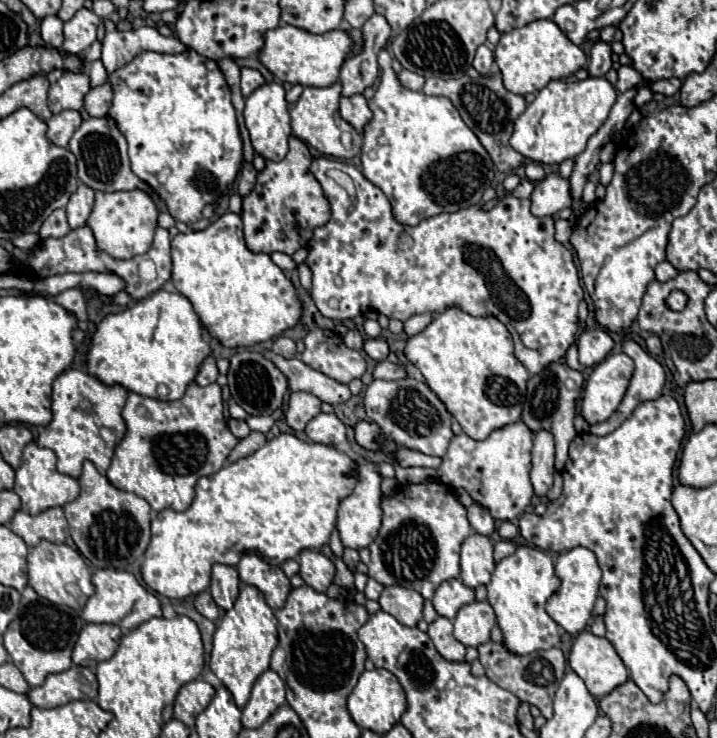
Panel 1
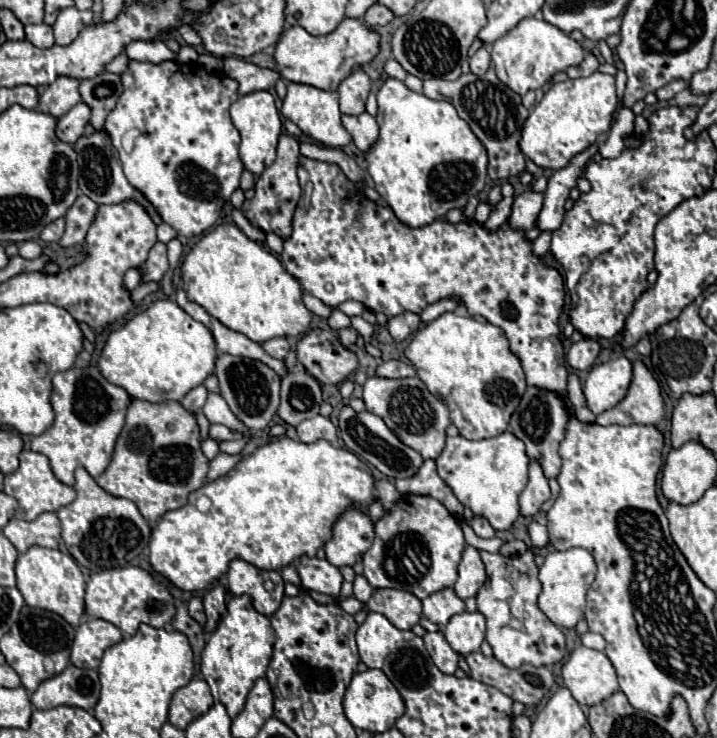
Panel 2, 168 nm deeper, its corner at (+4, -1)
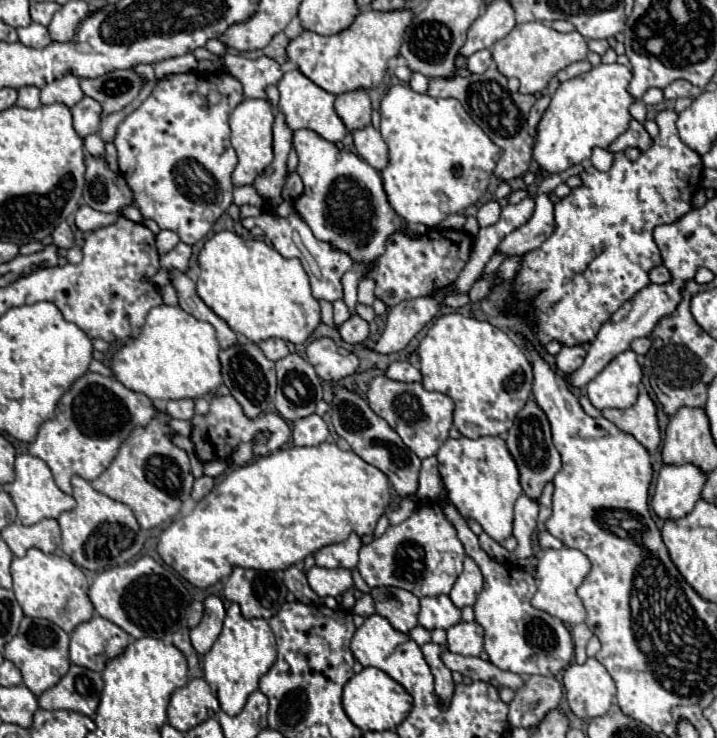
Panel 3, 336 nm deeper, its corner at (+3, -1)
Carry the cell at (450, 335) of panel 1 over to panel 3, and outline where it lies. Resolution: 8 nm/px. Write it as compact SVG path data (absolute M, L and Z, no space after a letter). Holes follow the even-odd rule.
M459 313L443 315L419 343L417 353L421 359L423 387L453 399L453 425L469 439L507 433L515 415L531 395L533 369L525 353L501 329L485 321L469 319Z

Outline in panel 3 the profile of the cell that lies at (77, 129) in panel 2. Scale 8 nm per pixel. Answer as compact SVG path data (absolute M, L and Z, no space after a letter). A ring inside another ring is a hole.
M83 97L73 109L73 125L79 137L87 137L93 133L99 133L99 123L101 123L101 105L91 99Z

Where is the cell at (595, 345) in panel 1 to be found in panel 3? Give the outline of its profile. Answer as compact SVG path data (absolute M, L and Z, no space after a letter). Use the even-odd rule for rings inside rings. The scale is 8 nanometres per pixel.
M575 345L575 347L561 347L561 351L555 357L555 365L557 365L559 371L569 375L569 373L573 373L575 369L581 367L583 359L585 359L585 349L583 347L579 347L579 345Z

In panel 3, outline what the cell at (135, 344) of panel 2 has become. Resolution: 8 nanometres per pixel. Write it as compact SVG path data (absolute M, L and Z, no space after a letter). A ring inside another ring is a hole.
M159 305L149 311L141 335L113 355L113 371L117 381L153 401L199 399L217 393L223 385L217 353L219 341L209 323L191 317L181 307Z

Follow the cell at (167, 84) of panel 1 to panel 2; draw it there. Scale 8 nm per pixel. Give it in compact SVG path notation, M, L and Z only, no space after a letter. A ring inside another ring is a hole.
M130 61L120 79L124 91L118 97L116 107L108 113L104 129L110 133L112 143L120 153L124 175L158 209L162 221L180 235L196 237L204 233L220 217L222 205L238 189L244 171L242 159L238 157L240 133L234 129L228 111L238 99L238 83L230 77L208 75L202 67L176 61Z

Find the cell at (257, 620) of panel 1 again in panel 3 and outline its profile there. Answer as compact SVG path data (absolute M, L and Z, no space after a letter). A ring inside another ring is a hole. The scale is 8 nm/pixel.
M231 603L223 621L223 631L209 649L209 653L203 657L203 669L205 669L205 681L215 691L221 709L227 715L237 715L247 697L257 691L259 677L265 675L271 665L275 663L277 647L275 647L275 635L265 619L245 619L241 615L241 609L237 603Z

